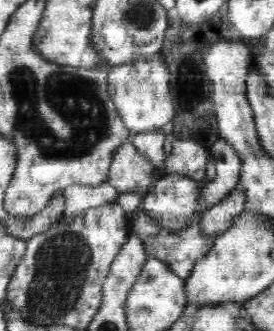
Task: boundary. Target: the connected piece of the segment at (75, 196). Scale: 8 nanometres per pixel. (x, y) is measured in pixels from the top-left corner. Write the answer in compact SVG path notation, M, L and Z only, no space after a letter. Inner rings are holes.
M108 182L99 186L71 185L63 191L63 198L65 198L63 219L71 221L89 208L117 202L119 195L120 193Z

